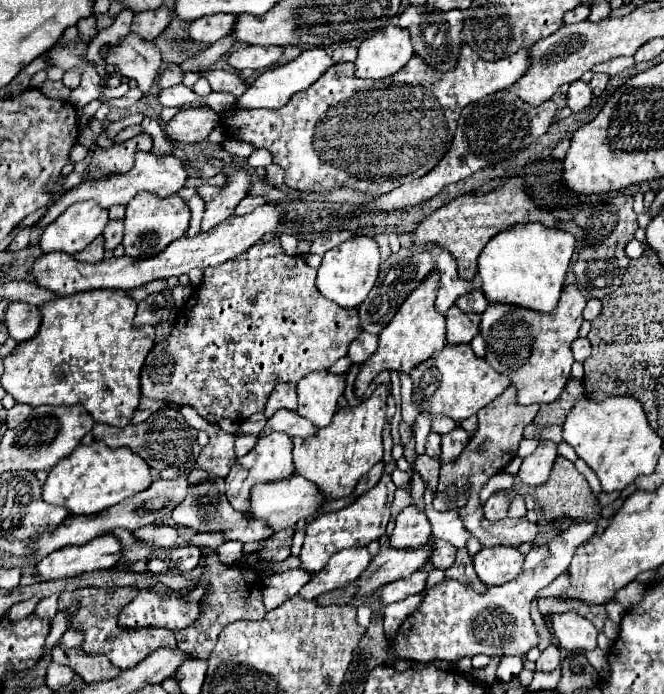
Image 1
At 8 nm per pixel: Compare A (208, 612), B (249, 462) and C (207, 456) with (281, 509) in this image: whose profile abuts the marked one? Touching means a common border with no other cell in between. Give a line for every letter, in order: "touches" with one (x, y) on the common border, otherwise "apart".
A: apart
B: touches (264, 482)
C: apart

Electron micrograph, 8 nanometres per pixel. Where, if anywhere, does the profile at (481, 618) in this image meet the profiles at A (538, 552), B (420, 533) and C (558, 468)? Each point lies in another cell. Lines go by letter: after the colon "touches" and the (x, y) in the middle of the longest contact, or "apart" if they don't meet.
A: touches (541, 562)
B: apart
C: touches (587, 521)

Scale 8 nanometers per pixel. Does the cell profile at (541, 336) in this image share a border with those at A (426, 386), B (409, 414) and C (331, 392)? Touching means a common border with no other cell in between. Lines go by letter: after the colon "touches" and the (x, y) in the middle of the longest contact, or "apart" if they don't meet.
A: touches (498, 371)
B: apart
C: apart

